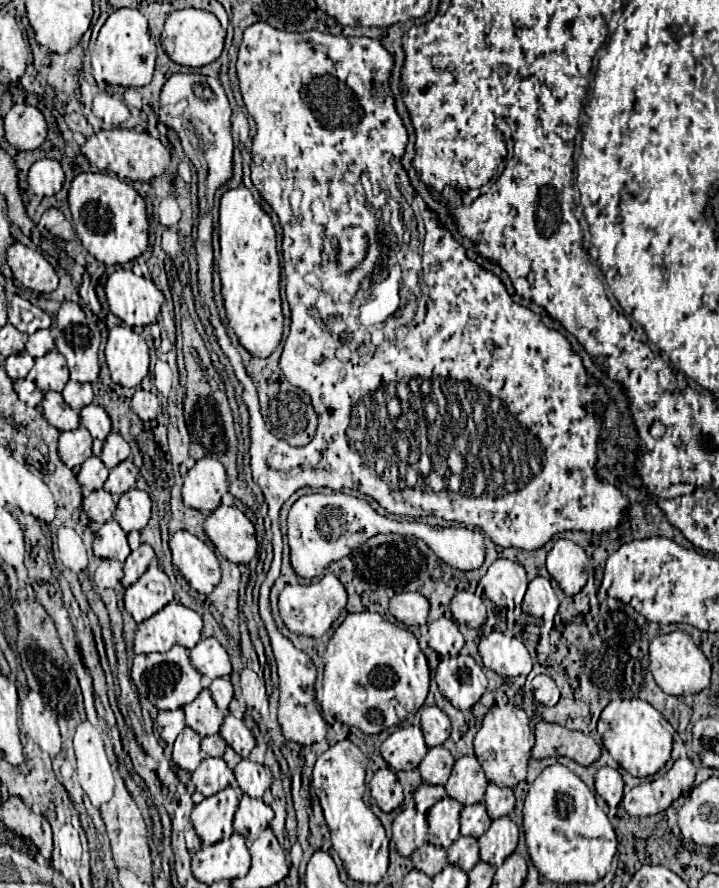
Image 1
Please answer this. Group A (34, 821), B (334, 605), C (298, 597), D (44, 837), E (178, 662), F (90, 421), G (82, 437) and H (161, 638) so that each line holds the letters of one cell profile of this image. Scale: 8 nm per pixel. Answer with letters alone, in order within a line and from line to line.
A D
B C
E
F
G
H

